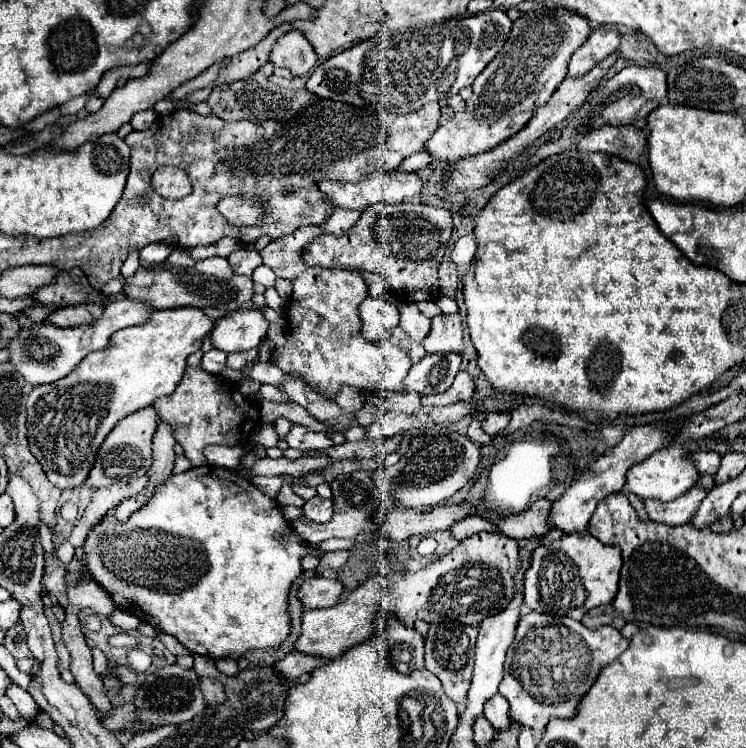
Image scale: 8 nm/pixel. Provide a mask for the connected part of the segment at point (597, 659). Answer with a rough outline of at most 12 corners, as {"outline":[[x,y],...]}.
{"outline":[[520,617],[498,687],[520,727],[572,719],[630,645],[614,627]]}

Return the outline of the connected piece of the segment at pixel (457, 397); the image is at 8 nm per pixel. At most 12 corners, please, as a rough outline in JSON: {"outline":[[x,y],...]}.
{"outline":[[460,371],[448,391],[424,397],[424,405],[470,401],[474,379]]}

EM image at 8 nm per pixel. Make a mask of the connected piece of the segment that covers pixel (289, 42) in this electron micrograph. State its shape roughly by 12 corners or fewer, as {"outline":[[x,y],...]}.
{"outline":[[300,31],[276,41],[270,61],[306,75],[318,55]]}

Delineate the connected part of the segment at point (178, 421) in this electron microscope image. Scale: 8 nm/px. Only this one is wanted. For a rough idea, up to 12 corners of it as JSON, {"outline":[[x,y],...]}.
{"outline":[[186,367],[154,403],[192,467],[238,445],[260,411],[233,385]]}

